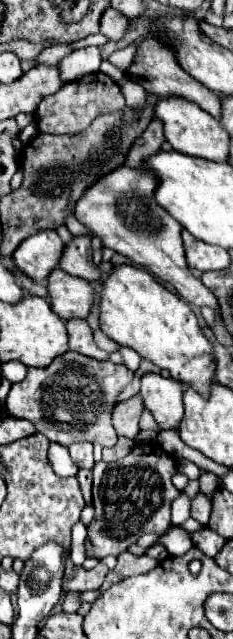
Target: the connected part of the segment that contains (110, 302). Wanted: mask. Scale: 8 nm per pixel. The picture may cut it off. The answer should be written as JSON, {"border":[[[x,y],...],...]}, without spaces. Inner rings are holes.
{"border":[[[115,264],[109,272],[109,276],[101,282],[99,292],[99,322],[101,330],[113,338],[117,344],[129,346],[139,352],[139,356],[149,358],[153,364],[157,364],[163,370],[169,370],[169,374],[195,390],[203,392],[207,396],[207,390],[211,382],[215,382],[215,360],[213,360],[213,346],[203,336],[201,326],[197,324],[197,318],[189,304],[179,298],[175,292],[167,290],[163,284],[159,284],[145,268],[131,266],[131,264]]]}

